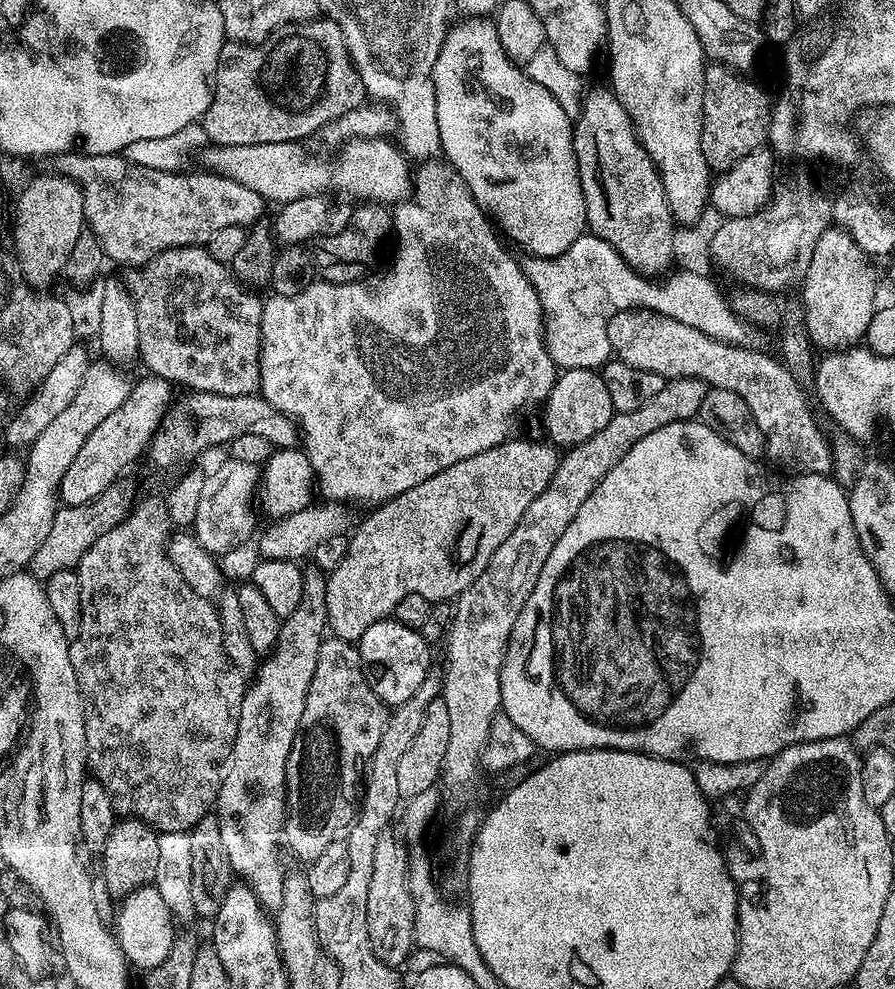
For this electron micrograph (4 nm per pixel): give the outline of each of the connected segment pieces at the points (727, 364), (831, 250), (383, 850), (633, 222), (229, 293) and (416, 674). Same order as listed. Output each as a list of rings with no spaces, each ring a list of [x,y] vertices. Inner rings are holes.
[[[648,314],[632,332],[632,345],[622,359],[638,370],[650,370],[665,378],[695,378],[713,388],[734,390],[750,406],[764,435],[767,459],[792,468],[793,473],[823,476],[831,473],[832,450],[827,435],[820,433],[805,389],[788,373],[775,355],[739,348],[739,343],[715,340],[694,326],[686,326],[669,316]]]
[[[830,226],[818,238],[818,246],[814,246],[814,254],[810,258],[810,266],[806,270],[802,281],[804,288],[804,325],[808,331],[808,337],[812,339],[817,349],[825,348],[825,353],[831,354],[841,350],[847,350],[859,345],[867,337],[870,318],[876,313],[878,301],[876,301],[876,272],[872,269],[873,261],[854,242],[849,232],[842,228]]]
[[[389,834],[381,835],[378,847],[374,853],[374,874],[370,878],[370,891],[366,897],[366,930],[370,934],[370,946],[374,950],[374,958],[394,969],[401,967],[400,963],[414,951],[414,900],[407,886],[408,857],[401,841],[396,841]]]
[[[611,91],[585,95],[579,116],[575,117],[572,141],[576,151],[576,168],[580,171],[582,194],[586,202],[586,224],[591,235],[602,238],[618,250],[618,254],[634,271],[649,278],[659,277],[659,272],[667,273],[673,263],[674,221],[668,209],[664,187],[654,162],[636,137],[632,119],[626,114]]]
[[[189,246],[186,248],[167,248],[156,253],[146,264],[137,267],[126,279],[126,287],[132,296],[134,314],[138,320],[138,360],[148,367],[147,371],[153,376],[160,376],[163,380],[173,382],[175,385],[185,384],[185,389],[192,392],[213,392],[223,396],[237,396],[238,394],[253,394],[260,387],[260,326],[262,324],[262,310],[264,300],[255,291],[249,290],[243,284],[233,280],[229,265],[216,261],[204,246]]]
[[[394,618],[379,620],[362,634],[358,641],[360,665],[364,671],[370,690],[386,706],[395,706],[406,702],[414,690],[429,677],[428,652],[429,644],[424,641],[419,630],[406,626]]]

